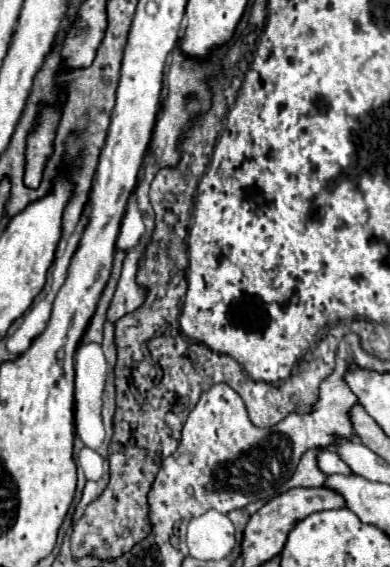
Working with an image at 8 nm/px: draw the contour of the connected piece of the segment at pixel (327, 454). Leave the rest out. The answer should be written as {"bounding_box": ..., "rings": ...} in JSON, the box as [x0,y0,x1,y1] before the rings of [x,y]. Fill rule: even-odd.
{"bounding_box":[318,448,352,474],"rings":[[[324,448],[318,456],[318,466],[324,474],[352,474],[352,470],[348,468],[348,464],[344,464],[344,460],[340,460],[340,456],[336,456],[336,452],[332,448]]]}

